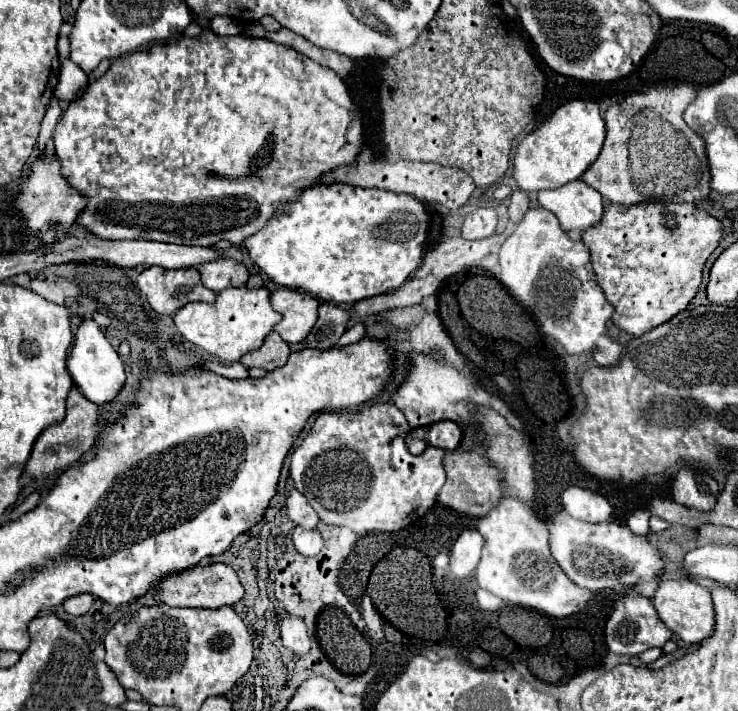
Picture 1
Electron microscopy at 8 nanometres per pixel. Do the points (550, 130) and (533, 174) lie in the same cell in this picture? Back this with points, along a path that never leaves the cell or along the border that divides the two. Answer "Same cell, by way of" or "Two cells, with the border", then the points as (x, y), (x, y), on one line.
Same cell, by way of (541, 157), (535, 172)

